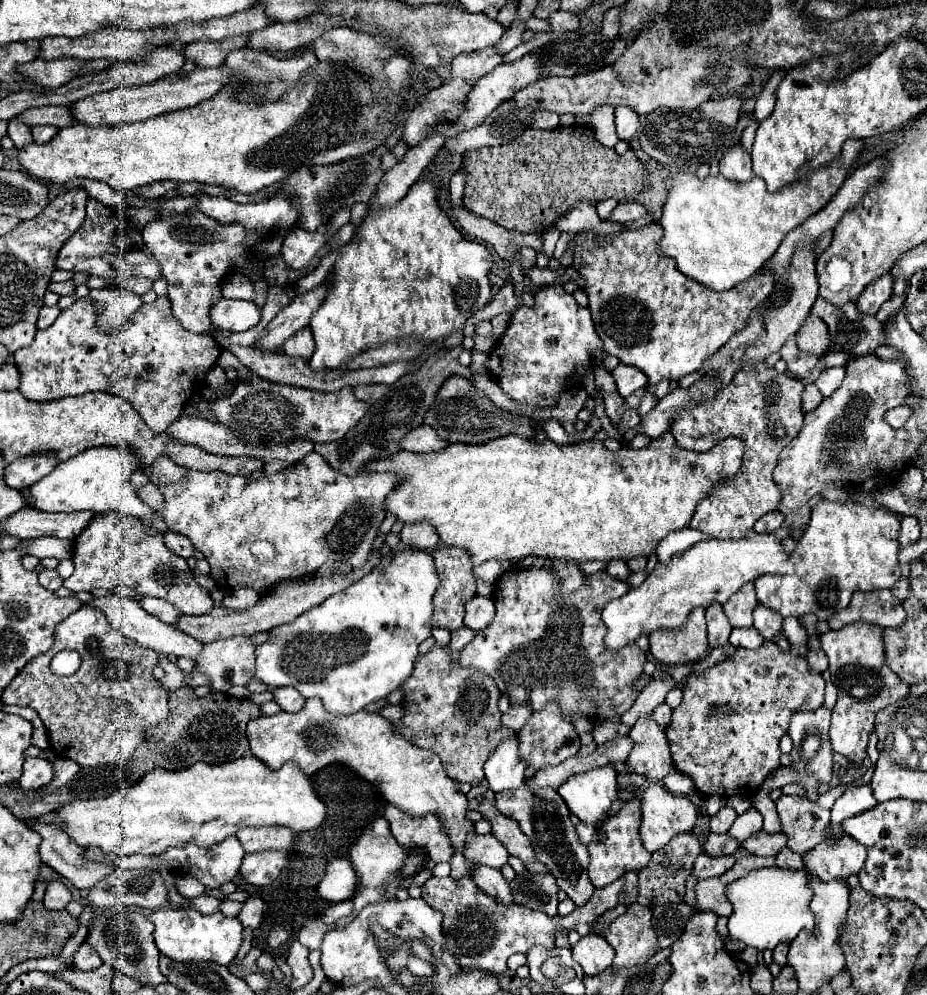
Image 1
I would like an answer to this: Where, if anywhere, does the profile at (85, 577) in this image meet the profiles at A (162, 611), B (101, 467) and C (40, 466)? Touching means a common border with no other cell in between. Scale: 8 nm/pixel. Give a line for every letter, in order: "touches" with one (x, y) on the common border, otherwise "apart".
A: touches (165, 601)
B: touches (119, 512)
C: apart

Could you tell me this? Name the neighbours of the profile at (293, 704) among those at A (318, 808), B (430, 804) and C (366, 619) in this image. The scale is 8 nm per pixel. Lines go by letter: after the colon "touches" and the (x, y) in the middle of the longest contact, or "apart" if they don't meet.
A: apart
B: touches (294, 712)
C: touches (293, 687)

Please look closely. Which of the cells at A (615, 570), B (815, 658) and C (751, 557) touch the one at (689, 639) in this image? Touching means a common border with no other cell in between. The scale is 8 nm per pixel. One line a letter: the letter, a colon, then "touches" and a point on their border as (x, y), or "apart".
A: apart
B: apart
C: touches (682, 625)

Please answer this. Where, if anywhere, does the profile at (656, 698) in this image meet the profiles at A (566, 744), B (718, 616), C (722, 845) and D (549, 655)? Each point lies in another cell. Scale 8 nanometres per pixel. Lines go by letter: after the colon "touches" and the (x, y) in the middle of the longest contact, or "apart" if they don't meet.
A: apart
B: apart
C: apart
D: touches (630, 706)

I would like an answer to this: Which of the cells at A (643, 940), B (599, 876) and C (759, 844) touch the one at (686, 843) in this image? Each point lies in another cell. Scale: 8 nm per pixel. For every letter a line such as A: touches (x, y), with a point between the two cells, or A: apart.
A: touches (643, 905)
B: touches (647, 864)
C: apart

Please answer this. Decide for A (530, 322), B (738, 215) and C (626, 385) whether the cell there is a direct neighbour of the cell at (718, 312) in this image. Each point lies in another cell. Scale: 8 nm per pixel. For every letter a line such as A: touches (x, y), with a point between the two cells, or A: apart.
A: touches (595, 330)
B: touches (694, 278)
C: touches (637, 368)

